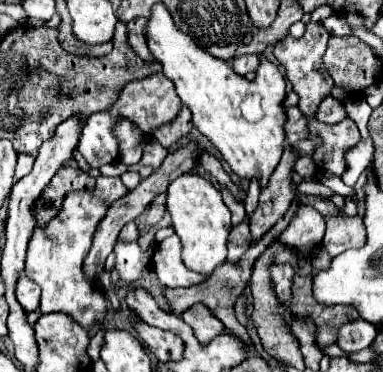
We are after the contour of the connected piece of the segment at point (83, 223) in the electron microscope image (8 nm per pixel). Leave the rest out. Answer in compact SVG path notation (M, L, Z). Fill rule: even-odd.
M97 178L97 188L93 192L69 192L63 200L61 212L45 228L35 228L29 240L25 276L31 278L41 288L41 312L65 312L71 314L83 328L93 330L101 328L101 322L107 312L107 304L99 284L83 276L81 264L89 252L93 232L99 220L105 216L109 204L119 200L129 190L123 186L121 178Z

